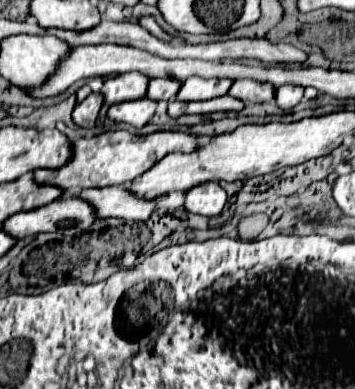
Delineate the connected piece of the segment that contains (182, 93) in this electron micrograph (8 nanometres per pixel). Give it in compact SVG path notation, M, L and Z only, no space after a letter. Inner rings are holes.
M189 77L183 81L183 87L179 89L177 99L179 101L205 101L221 97L229 91L233 85L233 79L203 79L203 77ZM197 97L197 99L189 99Z

